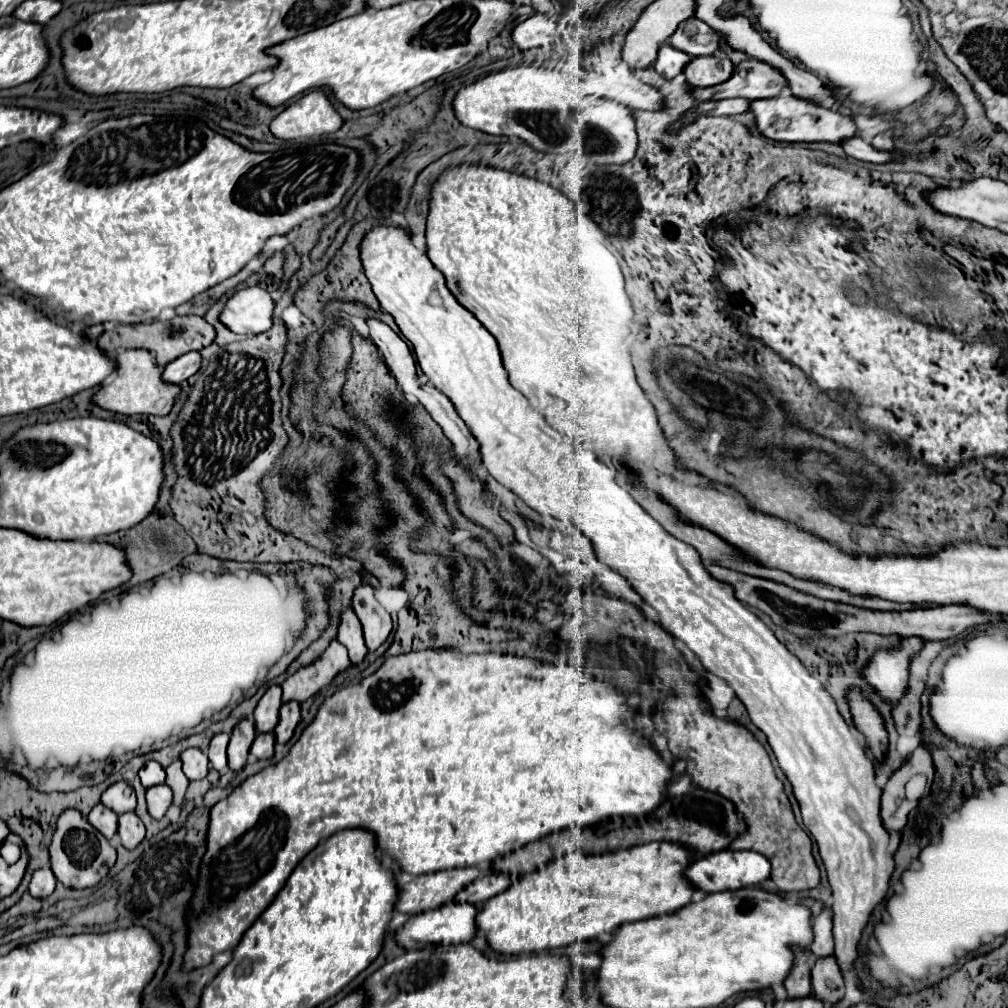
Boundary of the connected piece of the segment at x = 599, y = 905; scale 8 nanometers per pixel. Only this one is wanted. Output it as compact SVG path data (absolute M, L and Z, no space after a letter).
M641 844L617 852L607 852L601 856L581 856L565 862L563 858L551 860L541 870L525 874L517 878L501 896L493 896L487 900L477 916L475 926L485 934L487 944L495 952L504 955L523 954L523 952L539 952L567 946L575 940L591 940L603 932L611 934L625 922L637 922L653 916L671 914L685 904L691 902L695 888L685 882L683 870L691 862L691 852L681 848L679 844Z

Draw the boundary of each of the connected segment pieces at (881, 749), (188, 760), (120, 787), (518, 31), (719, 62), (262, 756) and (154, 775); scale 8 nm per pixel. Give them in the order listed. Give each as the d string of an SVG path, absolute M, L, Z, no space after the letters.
M859 690L849 692L849 706L851 706L855 726L865 736L865 742L867 742L873 758L881 762L885 758L885 750L887 750L887 732L885 732L881 714L875 710L875 706L871 702L867 702L859 694Z
M189 748L181 754L181 762L183 762L183 772L189 780L201 780L207 776L207 756L199 750L199 748Z
M115 782L115 784L111 784L111 786L103 792L101 802L103 802L107 808L111 808L113 812L117 812L117 814L131 812L131 810L135 810L135 806L137 806L135 790L133 790L127 782Z
M539 14L517 24L511 32L511 44L517 50L529 50L533 46L541 46L543 42L547 42L551 36L555 38L555 42L561 40L561 22L549 22L547 18L541 18Z
M701 56L701 58L693 58L691 64L685 66L683 74L687 82L695 88L717 86L731 78L733 62L721 56Z
M257 734L255 742L251 744L251 754L257 756L259 760L269 760L273 758L273 744L275 744L275 736L269 734Z
M153 760L145 762L145 766L139 770L139 776L141 776L141 784L143 784L145 788L165 782L165 770L161 768L159 762L153 762Z

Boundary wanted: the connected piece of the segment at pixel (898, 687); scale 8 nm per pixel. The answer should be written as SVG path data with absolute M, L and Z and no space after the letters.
M901 638L895 648L877 650L859 674L887 704L895 706L907 690L911 660L923 650L923 646L923 638Z

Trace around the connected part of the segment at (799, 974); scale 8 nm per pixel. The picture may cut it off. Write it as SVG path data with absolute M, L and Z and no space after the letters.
M793 946L791 948L795 954L795 964L789 972L789 976L785 978L785 988L789 998L803 998L811 994L811 968L809 968L809 958L813 956L809 952L809 948L799 948Z

